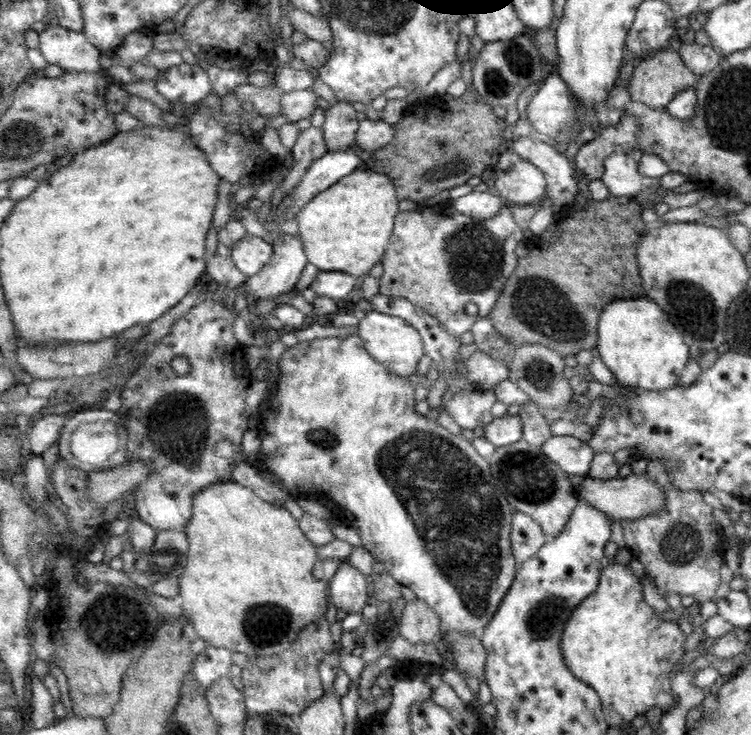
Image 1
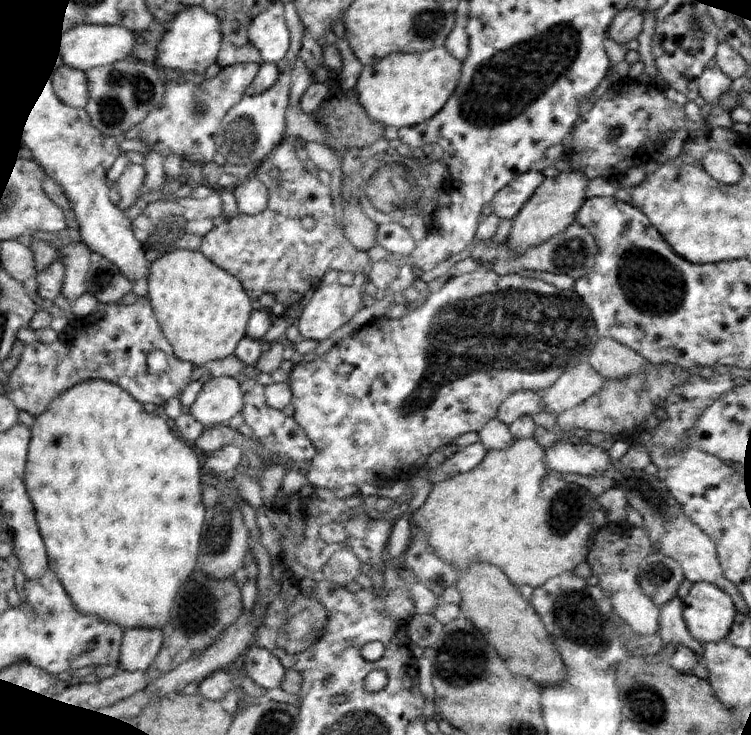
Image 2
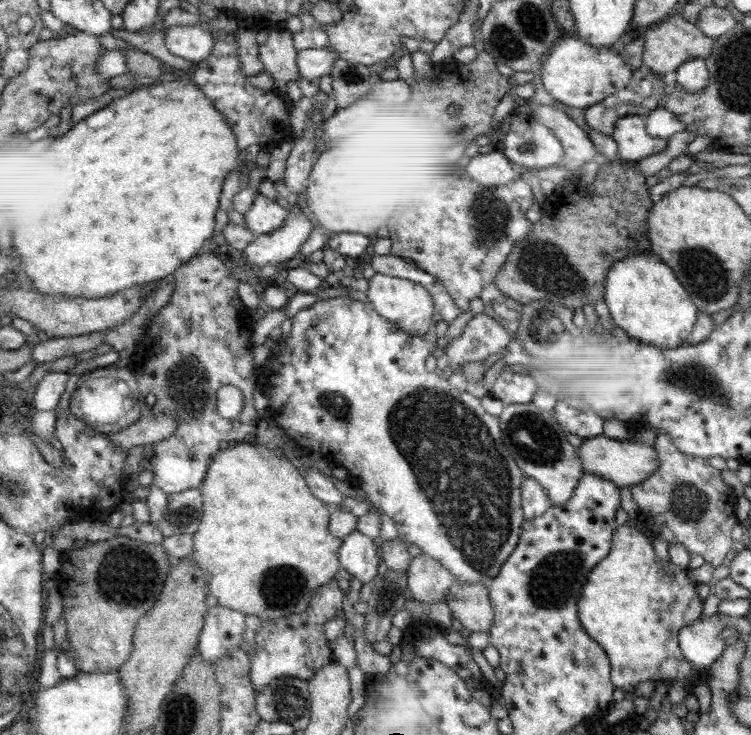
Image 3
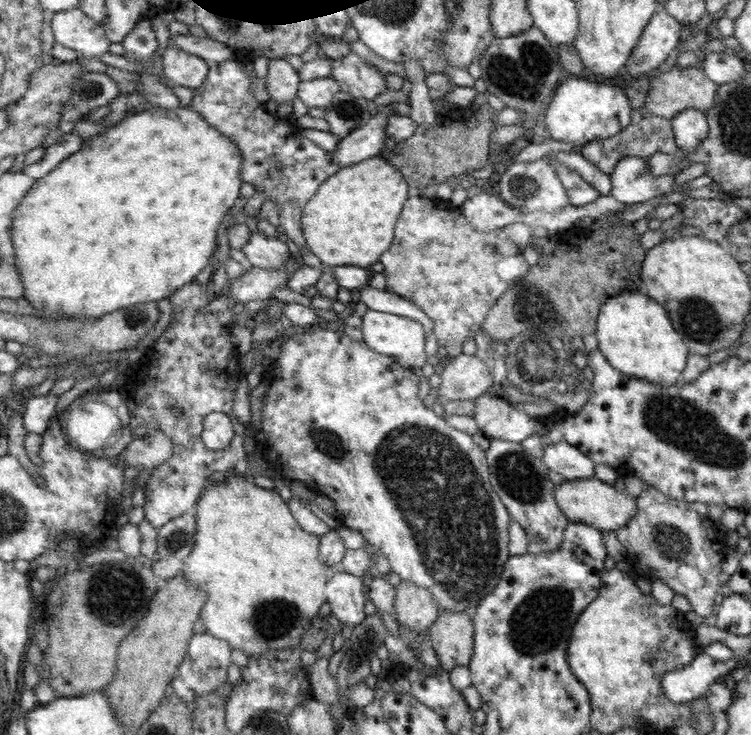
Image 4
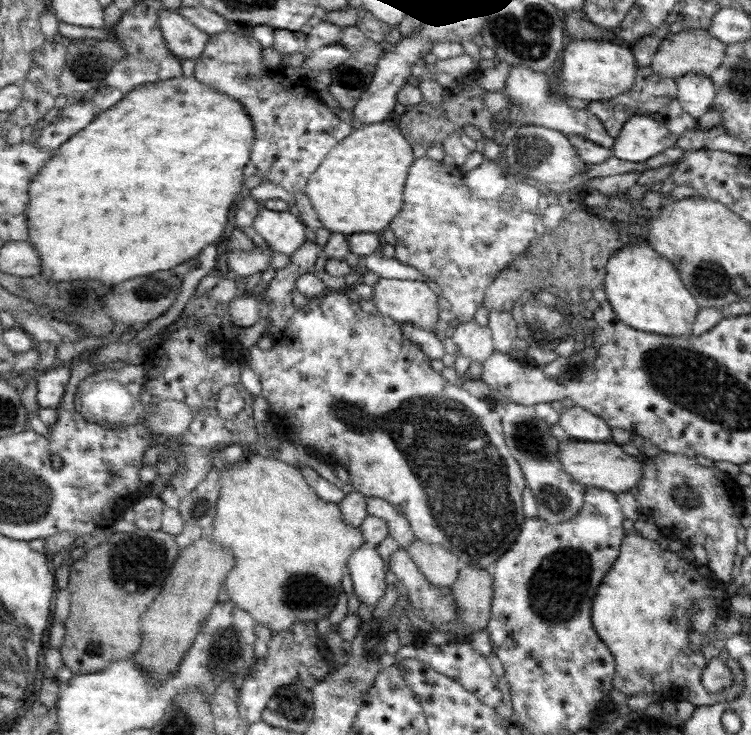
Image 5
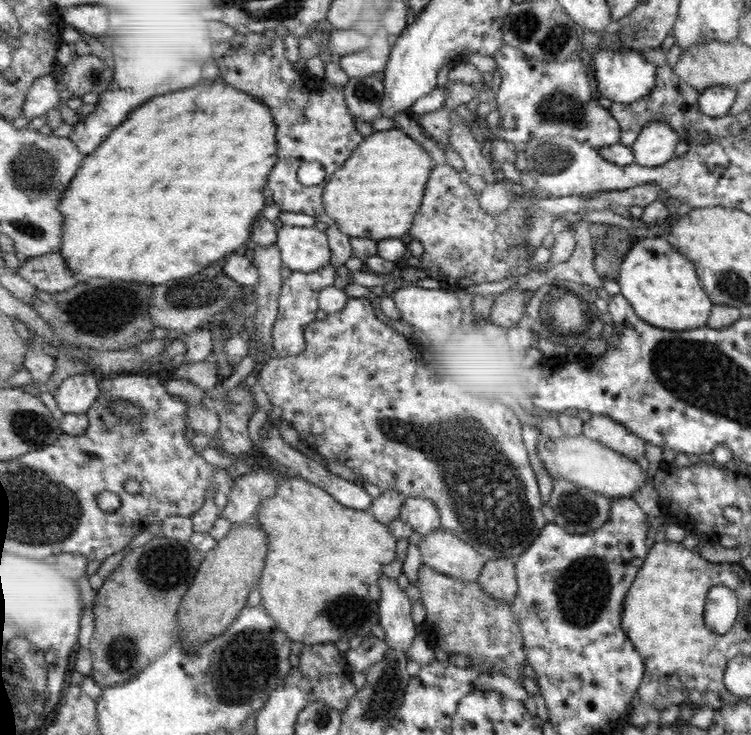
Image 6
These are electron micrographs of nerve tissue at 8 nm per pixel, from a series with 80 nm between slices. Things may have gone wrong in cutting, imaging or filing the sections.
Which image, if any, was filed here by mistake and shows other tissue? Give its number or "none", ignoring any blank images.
none

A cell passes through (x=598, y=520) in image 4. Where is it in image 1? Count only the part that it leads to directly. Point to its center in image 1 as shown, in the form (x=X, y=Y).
(x=634, y=497)

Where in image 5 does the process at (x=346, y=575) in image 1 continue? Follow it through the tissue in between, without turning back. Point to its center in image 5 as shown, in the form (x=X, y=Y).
(x=367, y=569)

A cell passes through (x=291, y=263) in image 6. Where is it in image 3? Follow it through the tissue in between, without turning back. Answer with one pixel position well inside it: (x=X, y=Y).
(x=266, y=216)

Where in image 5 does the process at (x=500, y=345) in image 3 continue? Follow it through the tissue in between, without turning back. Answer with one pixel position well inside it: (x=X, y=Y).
(x=477, y=343)

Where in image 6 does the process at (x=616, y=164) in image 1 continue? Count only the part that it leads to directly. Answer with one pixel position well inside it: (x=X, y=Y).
(x=655, y=146)

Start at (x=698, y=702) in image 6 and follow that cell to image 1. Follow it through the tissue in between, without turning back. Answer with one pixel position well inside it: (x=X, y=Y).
(x=613, y=643)

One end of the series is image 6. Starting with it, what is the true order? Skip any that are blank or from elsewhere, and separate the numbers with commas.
6, 2, 5, 4, 3, 1

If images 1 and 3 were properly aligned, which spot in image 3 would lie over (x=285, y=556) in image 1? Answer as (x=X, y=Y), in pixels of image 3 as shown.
(x=293, y=516)

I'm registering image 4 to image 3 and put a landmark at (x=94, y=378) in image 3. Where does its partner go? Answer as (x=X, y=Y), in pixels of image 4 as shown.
(x=83, y=403)

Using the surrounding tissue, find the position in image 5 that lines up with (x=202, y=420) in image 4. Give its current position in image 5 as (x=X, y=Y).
(x=214, y=392)

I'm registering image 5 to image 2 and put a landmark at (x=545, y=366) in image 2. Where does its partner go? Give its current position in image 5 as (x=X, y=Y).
(x=442, y=523)

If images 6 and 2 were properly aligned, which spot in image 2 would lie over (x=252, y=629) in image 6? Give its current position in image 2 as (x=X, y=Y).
(x=551, y=600)

